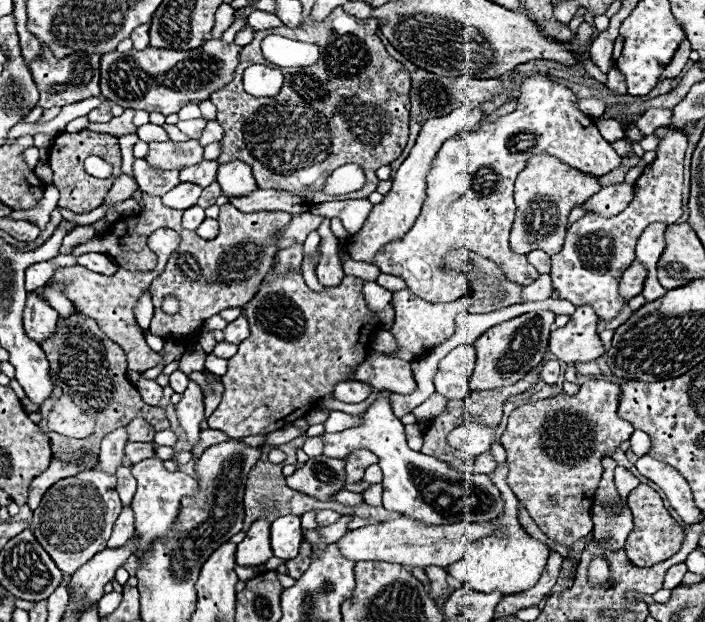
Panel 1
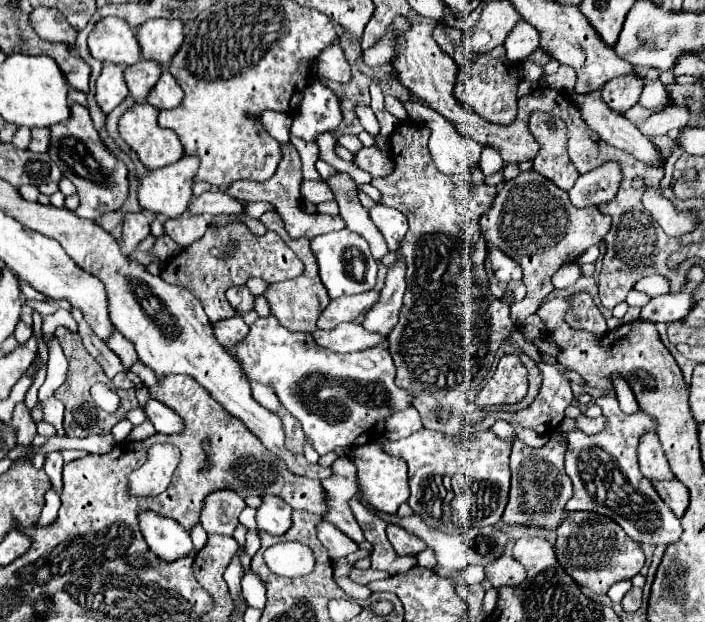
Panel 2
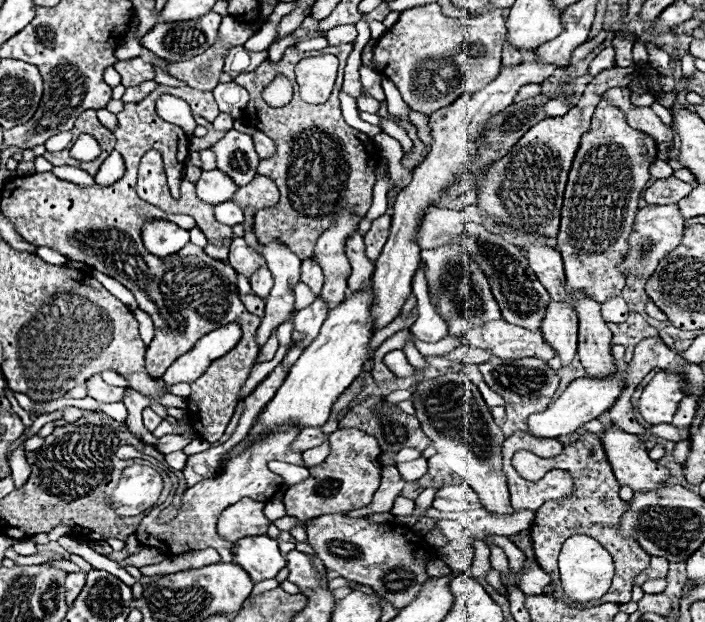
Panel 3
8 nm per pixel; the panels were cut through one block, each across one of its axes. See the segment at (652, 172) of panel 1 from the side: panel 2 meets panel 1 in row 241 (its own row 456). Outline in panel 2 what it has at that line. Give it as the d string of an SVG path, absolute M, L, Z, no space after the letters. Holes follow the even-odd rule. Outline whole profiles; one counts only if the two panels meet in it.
M614 396L596 398L602 414L608 418L608 426L604 432L596 436L588 436L580 430L570 432L568 450L566 450L566 474L574 484L574 496L566 504L566 512L572 510L590 510L616 520L622 530L640 544L672 544L680 540L682 524L672 514L672 510L662 502L658 492L654 490L644 476L640 476L638 468L638 444L646 432L656 432L658 424L652 416L638 410L636 414L624 414Z

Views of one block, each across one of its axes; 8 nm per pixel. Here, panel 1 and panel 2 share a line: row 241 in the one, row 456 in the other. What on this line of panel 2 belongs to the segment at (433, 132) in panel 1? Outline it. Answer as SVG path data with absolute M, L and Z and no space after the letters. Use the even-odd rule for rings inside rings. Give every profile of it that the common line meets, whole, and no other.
M378 442L352 448L350 458L358 468L358 480L360 480L360 490L364 494L364 500L376 510L396 514L398 506L402 502L406 502L410 496L408 464L402 458L396 458L396 456L390 456L388 452L384 452L384 448Z

